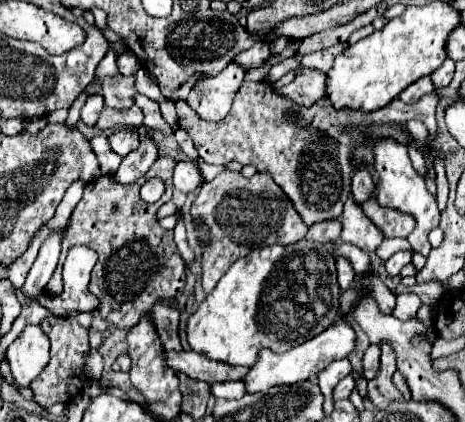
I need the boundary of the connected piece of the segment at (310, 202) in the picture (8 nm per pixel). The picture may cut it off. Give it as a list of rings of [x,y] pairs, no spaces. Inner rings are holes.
[[[245,82],[239,88],[229,114],[219,122],[207,122],[187,104],[187,100],[175,100],[179,126],[187,130],[199,156],[207,164],[229,164],[231,160],[237,160],[239,164],[253,164],[259,172],[269,172],[289,200],[293,200],[307,226],[337,218],[343,212],[345,200],[351,194],[349,152],[353,152],[353,144],[365,136],[365,132],[353,132],[353,128],[373,122],[395,124],[415,118],[421,120],[427,126],[429,136],[435,138],[435,106],[437,94],[433,92],[415,104],[405,104],[397,98],[377,112],[337,110],[325,96],[305,108],[287,96],[277,94],[267,82]]]

